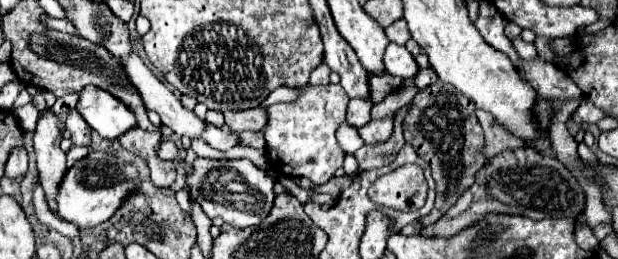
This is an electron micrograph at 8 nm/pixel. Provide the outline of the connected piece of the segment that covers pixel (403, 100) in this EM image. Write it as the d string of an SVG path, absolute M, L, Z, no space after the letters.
M413 78L405 80L405 86L403 86L399 92L393 92L391 96L387 96L387 100L383 100L381 104L375 104L375 106L373 106L371 118L383 118L383 116L395 118L395 114L397 114L403 106L411 104L411 100L415 98L417 92L419 92L419 90L413 86Z

